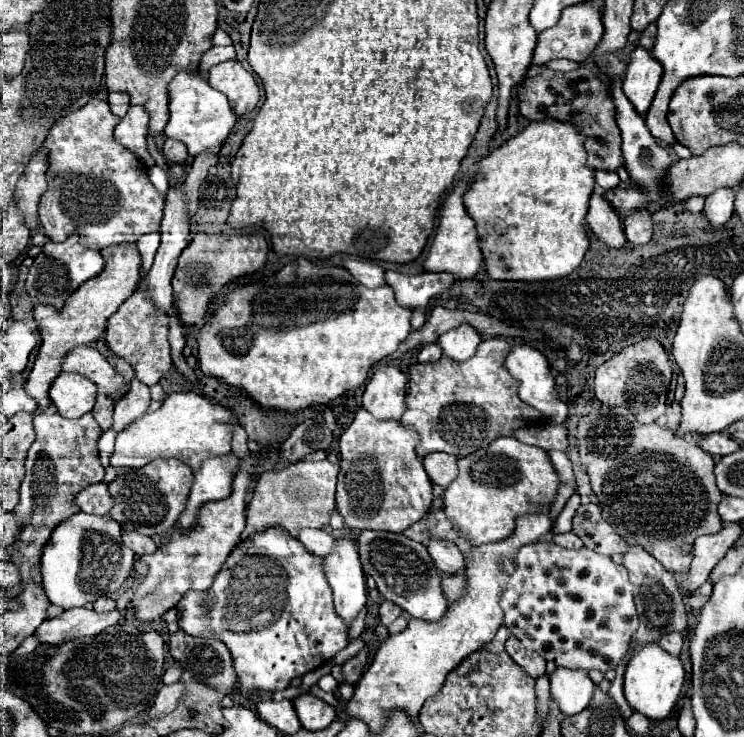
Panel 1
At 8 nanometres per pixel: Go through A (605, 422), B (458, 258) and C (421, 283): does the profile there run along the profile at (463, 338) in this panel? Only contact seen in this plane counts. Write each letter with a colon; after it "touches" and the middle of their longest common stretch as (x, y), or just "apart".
A: apart
B: apart
C: apart

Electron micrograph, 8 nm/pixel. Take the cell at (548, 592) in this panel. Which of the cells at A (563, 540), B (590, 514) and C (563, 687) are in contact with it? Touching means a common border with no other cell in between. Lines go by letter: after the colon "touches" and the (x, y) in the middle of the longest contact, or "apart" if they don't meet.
A: touches (564, 547)
B: touches (597, 551)
C: touches (572, 669)

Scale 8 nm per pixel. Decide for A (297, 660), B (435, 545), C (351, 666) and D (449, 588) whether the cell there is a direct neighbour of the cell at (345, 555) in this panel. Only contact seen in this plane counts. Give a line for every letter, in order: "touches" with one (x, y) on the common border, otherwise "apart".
A: touches (332, 594)
B: apart
C: apart
D: apart

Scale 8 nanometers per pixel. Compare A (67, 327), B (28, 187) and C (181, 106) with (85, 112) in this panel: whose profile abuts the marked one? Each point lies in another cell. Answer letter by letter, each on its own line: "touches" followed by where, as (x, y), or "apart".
A: touches (118, 243)
B: touches (46, 185)
C: apart

